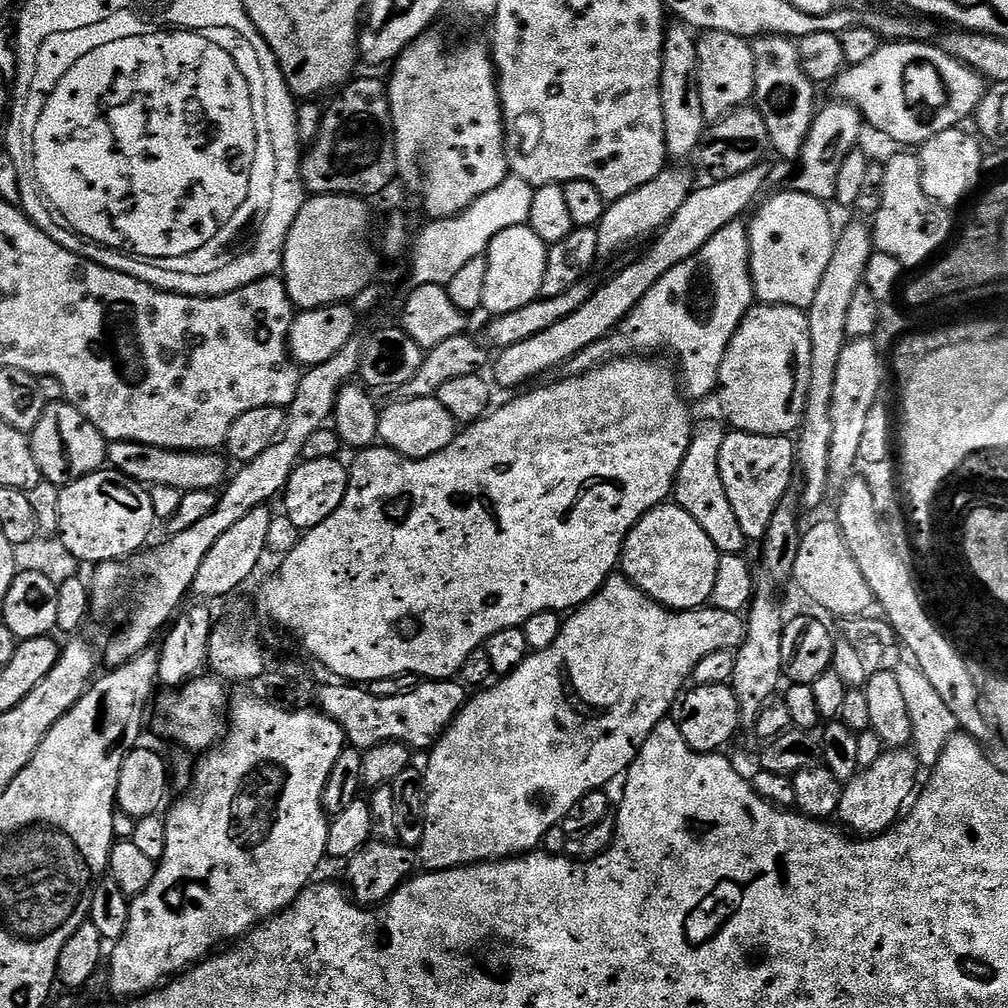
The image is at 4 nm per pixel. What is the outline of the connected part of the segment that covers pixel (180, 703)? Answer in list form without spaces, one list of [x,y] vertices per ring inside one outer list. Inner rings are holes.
[[[219,678],[189,680],[179,690],[164,690],[155,697],[156,728],[169,736],[176,744],[189,748],[195,754],[203,754],[215,748],[226,735],[226,709],[229,707],[225,681]],[[160,696],[160,697],[159,697]],[[225,707],[225,708],[224,708]]]

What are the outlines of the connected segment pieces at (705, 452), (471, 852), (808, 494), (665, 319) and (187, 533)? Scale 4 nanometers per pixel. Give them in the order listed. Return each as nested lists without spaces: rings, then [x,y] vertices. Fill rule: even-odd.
[[[719,419],[704,420],[695,425],[692,430],[692,441],[686,450],[686,458],[682,458],[682,466],[676,475],[674,489],[675,503],[679,504],[702,530],[706,530],[710,542],[725,556],[739,556],[749,547],[746,534],[742,534],[742,525],[730,506],[730,498],[726,498],[726,486],[722,486],[722,474],[718,470],[718,453],[722,451],[722,442],[726,428]]]
[[[623,574],[609,576],[608,581],[586,603],[581,604],[561,623],[554,646],[548,646],[541,652],[532,652],[518,670],[477,691],[456,715],[455,722],[444,732],[444,737],[427,753],[428,768],[424,772],[424,787],[428,790],[426,834],[418,849],[419,863],[429,872],[441,872],[447,868],[463,868],[490,860],[507,860],[539,849],[543,845],[540,843],[543,842],[544,835],[551,828],[559,829],[570,810],[574,810],[574,806],[578,806],[578,802],[582,802],[586,794],[599,788],[607,789],[611,780],[619,781],[627,773],[629,766],[636,761],[636,755],[642,750],[646,738],[652,735],[655,728],[660,727],[663,720],[669,719],[671,712],[668,711],[671,708],[673,711],[674,705],[681,699],[694,666],[698,666],[698,662],[702,662],[706,654],[732,652],[740,648],[744,641],[745,623],[745,617],[741,613],[718,610],[711,606],[698,608],[695,612],[674,612],[671,608],[663,608],[661,604],[654,602]]]
[[[867,223],[848,224],[839,233],[836,249],[830,258],[830,266],[826,266],[826,274],[818,284],[818,294],[814,294],[814,302],[806,309],[810,326],[810,390],[804,411],[804,423],[798,429],[796,459],[798,472],[804,475],[804,492],[802,504],[805,509],[820,508],[824,504],[824,495],[830,492],[828,471],[832,465],[832,400],[836,396],[836,379],[838,378],[838,362],[842,358],[844,345],[849,343],[846,326],[850,318],[850,302],[854,302],[854,290],[861,288],[866,274],[866,266],[870,262],[874,245],[872,230]]]
[[[743,219],[734,221],[730,226],[723,228],[698,252],[694,254],[686,262],[682,262],[674,268],[674,270],[667,272],[662,279],[660,279],[655,286],[652,287],[651,291],[648,292],[647,296],[642,298],[638,302],[637,306],[622,324],[620,324],[618,330],[612,332],[610,336],[602,339],[598,342],[594,342],[593,345],[589,346],[588,349],[582,350],[581,353],[577,354],[566,364],[567,371],[572,374],[583,374],[589,372],[591,368],[598,368],[602,364],[607,364],[609,360],[618,358],[626,353],[634,354],[654,354],[656,350],[664,349],[670,350],[676,355],[677,360],[680,362],[680,368],[678,367],[681,379],[682,388],[685,393],[693,401],[704,400],[708,395],[717,391],[720,382],[720,371],[722,370],[722,358],[726,358],[726,350],[730,346],[730,342],[734,338],[734,334],[738,330],[738,326],[744,321],[744,315],[746,315],[751,308],[754,307],[754,293],[752,290],[752,267],[748,265],[750,262],[750,242],[748,241],[748,229],[749,225],[745,223]]]
[[[354,338],[345,348],[338,350],[330,362],[322,362],[301,375],[298,394],[286,409],[284,431],[274,446],[270,446],[265,453],[258,454],[258,458],[249,464],[237,467],[237,472],[235,469],[234,475],[223,485],[214,510],[210,510],[206,518],[190,526],[190,530],[182,530],[182,534],[168,536],[165,544],[160,544],[157,548],[141,550],[126,560],[111,560],[95,565],[93,572],[96,573],[90,579],[93,613],[112,612],[131,596],[140,596],[132,604],[132,613],[129,614],[124,629],[109,642],[104,656],[102,652],[103,663],[105,660],[109,669],[120,668],[128,660],[134,659],[153,643],[152,636],[161,635],[162,629],[185,603],[184,595],[187,597],[191,593],[194,578],[206,559],[206,554],[210,554],[214,542],[218,542],[218,538],[222,538],[230,526],[235,526],[241,518],[246,518],[250,510],[271,505],[271,500],[283,493],[290,482],[290,474],[301,463],[306,442],[316,430],[322,430],[333,419],[338,394],[346,385],[353,383],[354,377],[361,371],[361,359],[362,344]]]

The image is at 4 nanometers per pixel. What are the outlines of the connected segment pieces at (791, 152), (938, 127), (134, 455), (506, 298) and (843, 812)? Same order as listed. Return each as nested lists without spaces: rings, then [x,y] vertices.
[[[762,36],[751,41],[754,54],[754,78],[756,79],[755,107],[760,109],[766,122],[766,130],[772,139],[772,152],[784,160],[799,161],[804,150],[804,140],[811,134],[816,121],[817,85],[802,70],[797,41],[787,36]]]
[[[905,40],[903,42],[886,42],[867,62],[862,66],[848,66],[836,77],[837,101],[851,104],[857,108],[864,117],[865,125],[869,129],[877,128],[884,136],[889,136],[896,146],[922,146],[930,138],[942,134],[951,128],[959,128],[965,122],[964,119],[975,113],[977,106],[984,99],[986,81],[974,70],[970,70],[965,64],[959,64],[944,49],[932,42],[917,42]]]
[[[113,440],[106,448],[107,463],[126,478],[137,480],[140,484],[152,488],[170,486],[182,494],[219,489],[230,476],[229,461],[221,456],[216,452],[174,452],[170,448],[155,448],[149,444],[125,440]]]
[[[523,224],[506,230],[495,236],[486,253],[488,270],[486,286],[482,302],[483,311],[495,318],[502,314],[510,314],[514,310],[522,310],[522,306],[530,306],[530,302],[541,299],[542,278],[546,278],[546,262],[549,245],[534,234],[534,230]]]
[[[908,748],[884,750],[875,764],[857,772],[855,778],[844,785],[842,802],[836,811],[838,820],[845,824],[843,827],[849,833],[857,837],[881,836],[901,819],[902,813],[909,807],[918,788],[916,771],[921,771],[921,768],[915,751]]]

